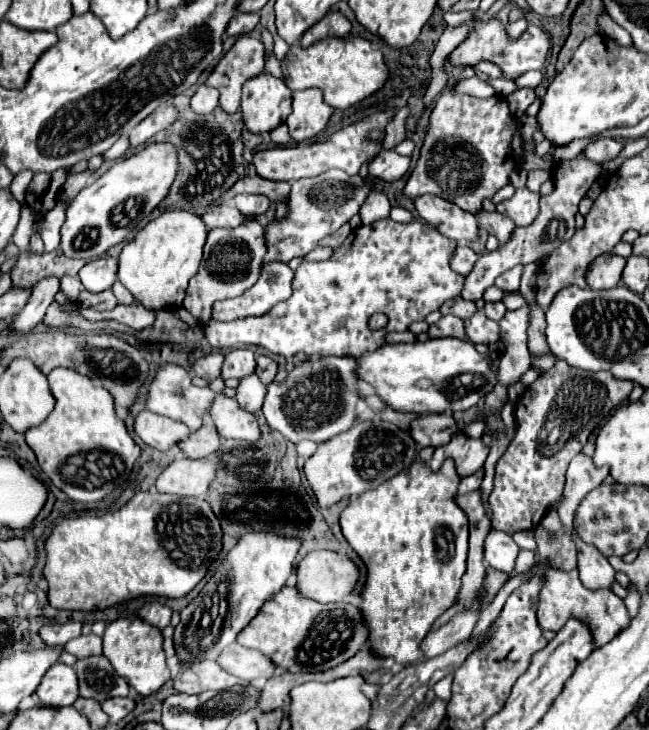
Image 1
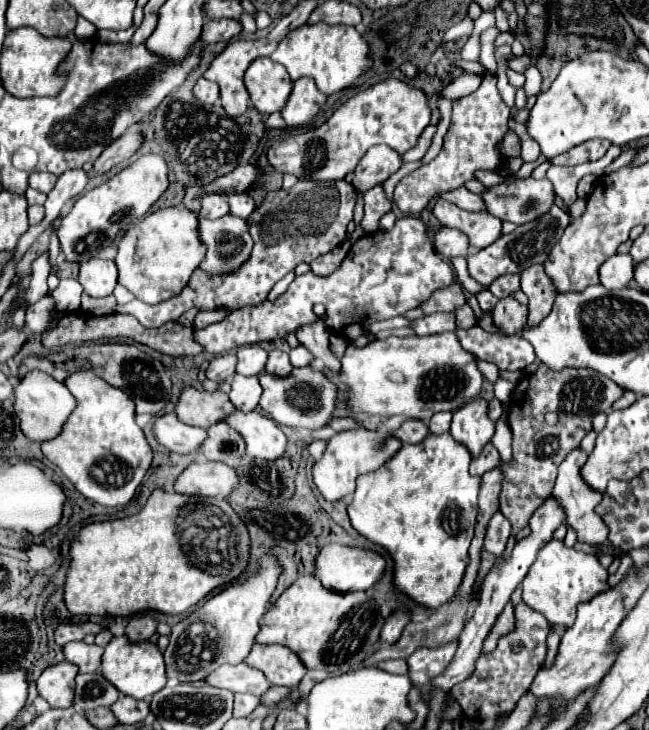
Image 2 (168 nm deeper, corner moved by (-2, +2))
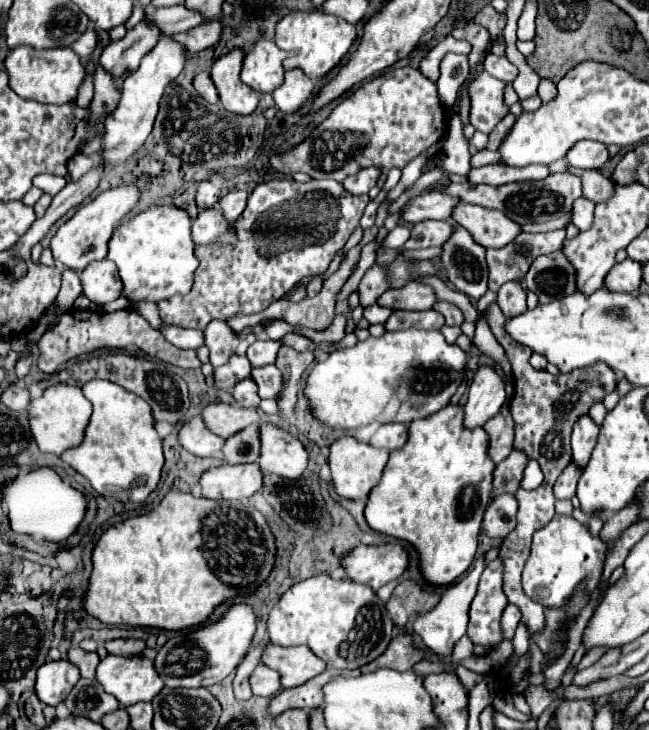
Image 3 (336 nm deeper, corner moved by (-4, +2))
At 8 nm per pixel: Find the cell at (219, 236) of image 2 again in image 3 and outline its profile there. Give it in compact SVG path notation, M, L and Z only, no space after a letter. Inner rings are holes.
M219 207L203 209L197 215L197 219L193 221L193 227L191 227L191 237L197 245L207 245L209 241L215 241L217 237L233 243L233 235L229 235L229 223L225 221Z

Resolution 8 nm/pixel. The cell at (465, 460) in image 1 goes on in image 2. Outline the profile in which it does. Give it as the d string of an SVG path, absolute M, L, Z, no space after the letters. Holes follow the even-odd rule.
M475 399L453 413L449 433L461 445L465 445L471 457L479 457L483 447L495 433L495 423L487 417L487 401Z

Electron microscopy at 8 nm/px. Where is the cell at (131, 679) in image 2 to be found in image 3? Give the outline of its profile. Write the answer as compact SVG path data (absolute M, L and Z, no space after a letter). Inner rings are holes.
M107 655L97 665L97 681L109 695L117 697L121 707L151 701L163 689L163 681L153 669L153 661L145 657Z

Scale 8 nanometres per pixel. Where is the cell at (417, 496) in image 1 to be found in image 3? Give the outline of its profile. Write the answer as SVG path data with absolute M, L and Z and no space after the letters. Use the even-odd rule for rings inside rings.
M447 405L433 417L411 421L407 443L401 449L391 451L389 465L365 505L365 519L373 529L409 541L419 551L421 571L433 585L453 583L471 565L477 551L481 519L493 491L495 463L487 453L489 435L483 427L467 429L463 425L463 415L463 405Z

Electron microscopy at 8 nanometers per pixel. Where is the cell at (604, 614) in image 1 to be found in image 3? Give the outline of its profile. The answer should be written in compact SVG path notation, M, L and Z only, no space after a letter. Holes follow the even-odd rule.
M555 515L543 529L533 535L531 555L523 569L523 591L543 607L565 609L573 589L579 583L589 585L593 591L599 583L605 563L605 543L593 537L589 527L581 525L571 515Z

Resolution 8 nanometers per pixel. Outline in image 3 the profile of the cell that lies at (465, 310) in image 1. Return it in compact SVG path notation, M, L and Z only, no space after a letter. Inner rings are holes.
M407 283L405 287L399 289L389 289L377 297L377 303L381 307L389 309L407 309L407 311L423 311L431 309L433 303L437 301L433 289L423 283Z

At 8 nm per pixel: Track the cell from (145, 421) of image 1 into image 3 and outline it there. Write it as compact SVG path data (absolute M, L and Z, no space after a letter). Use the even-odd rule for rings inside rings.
M193 417L181 427L179 441L189 453L199 455L199 457L219 455L219 451L225 445L225 439L215 435L213 431L209 431L201 417Z

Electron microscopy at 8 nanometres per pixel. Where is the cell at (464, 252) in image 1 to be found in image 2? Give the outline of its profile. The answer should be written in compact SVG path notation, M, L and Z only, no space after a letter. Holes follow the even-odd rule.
M441 227L435 233L435 247L437 247L437 253L445 259L451 259L451 257L465 257L467 259L467 255L469 255L469 241L457 229Z

